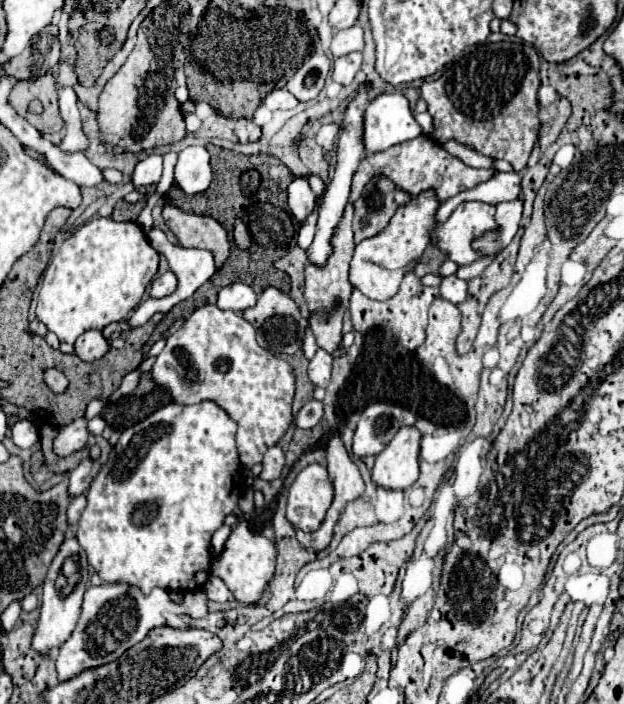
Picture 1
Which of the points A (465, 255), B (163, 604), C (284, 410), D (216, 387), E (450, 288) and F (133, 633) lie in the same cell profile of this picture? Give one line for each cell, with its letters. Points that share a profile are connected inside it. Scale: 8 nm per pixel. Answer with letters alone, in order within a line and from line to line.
A
B F
C D
E

